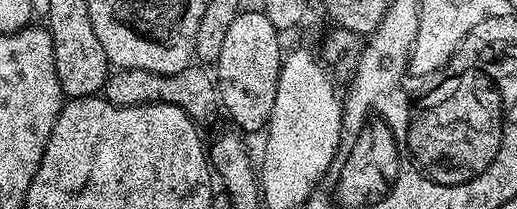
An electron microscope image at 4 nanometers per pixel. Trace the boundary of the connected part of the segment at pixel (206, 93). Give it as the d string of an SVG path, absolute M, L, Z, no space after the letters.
M189 66L178 70L178 74L158 74L150 70L122 68L109 75L107 82L104 83L102 95L119 108L143 104L179 106L198 126L214 123L216 115L221 115L222 112L222 105L218 99L218 85L213 73L204 66Z

